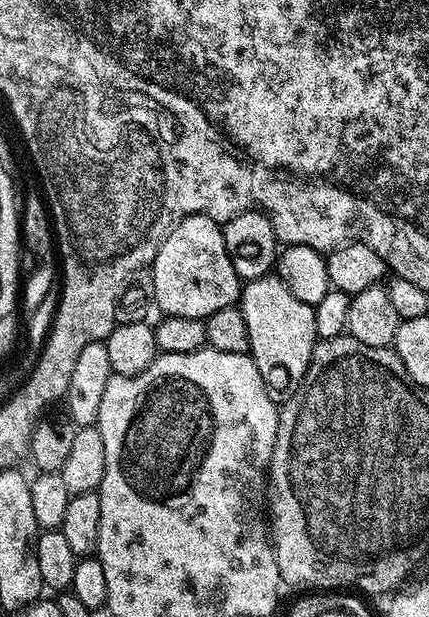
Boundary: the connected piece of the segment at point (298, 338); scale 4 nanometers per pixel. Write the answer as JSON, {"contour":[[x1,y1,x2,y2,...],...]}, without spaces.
{"contour":[[277,273,249,280,241,288,240,306,244,313,244,325,248,325,248,345,250,346,248,354,264,381,268,397,273,403,281,405,292,397,292,393,296,393,296,389,302,383,314,352,314,344,319,340,316,333,314,308,309,307,304,301,298,300,293,293,290,293,288,285,284,285,284,281]]}

